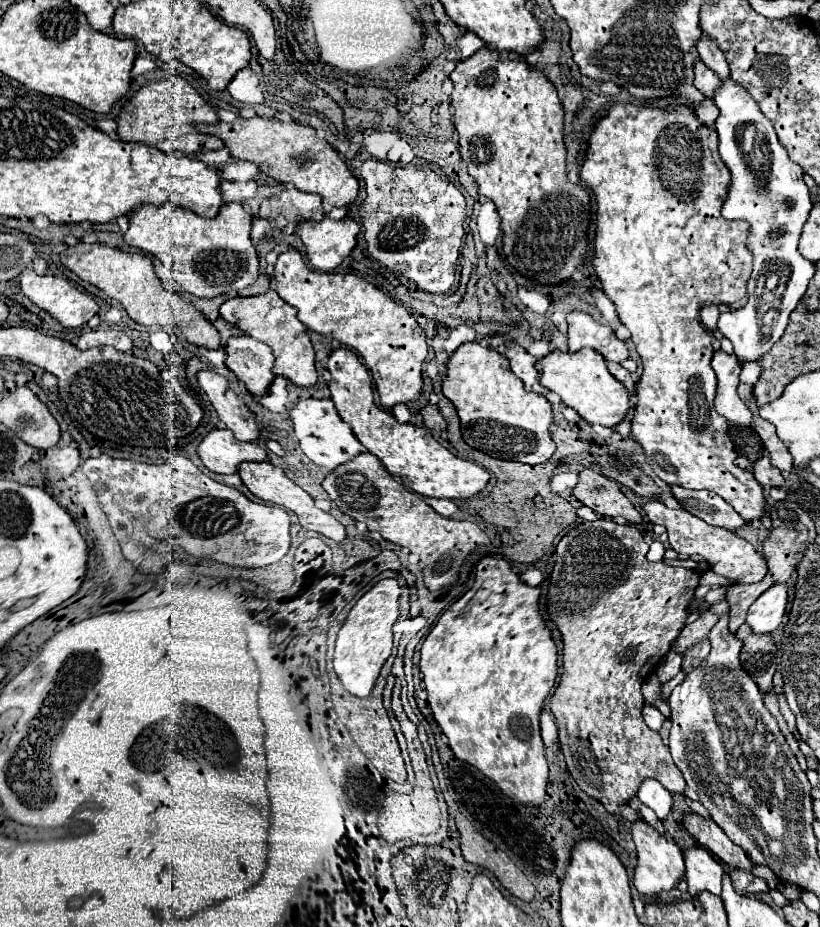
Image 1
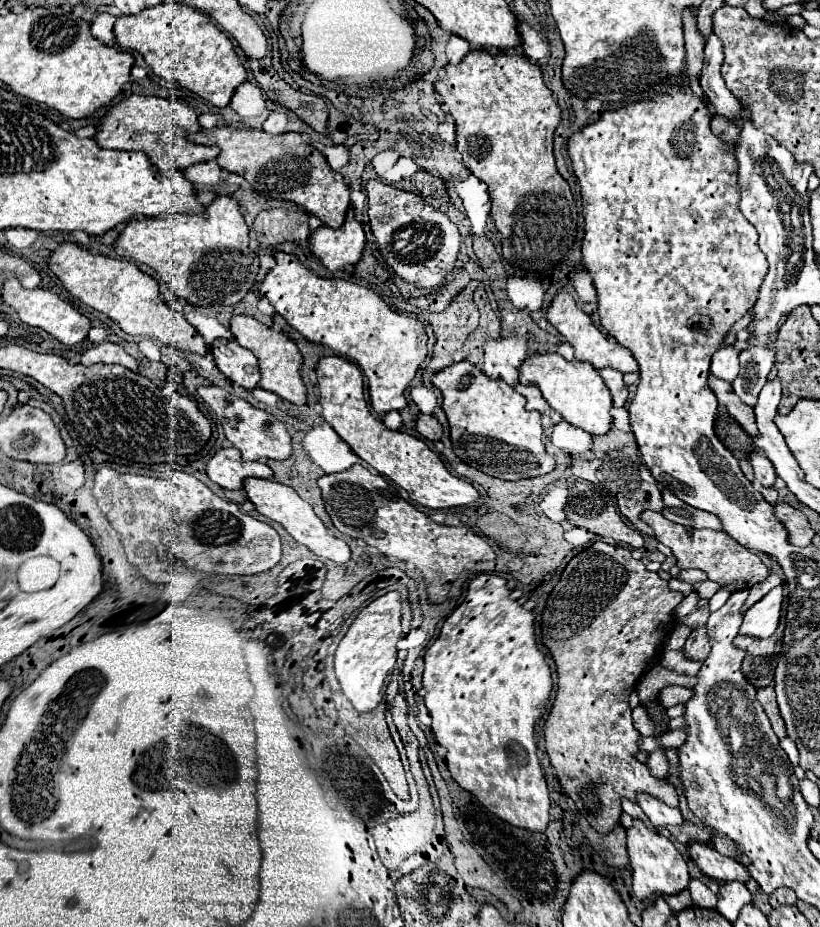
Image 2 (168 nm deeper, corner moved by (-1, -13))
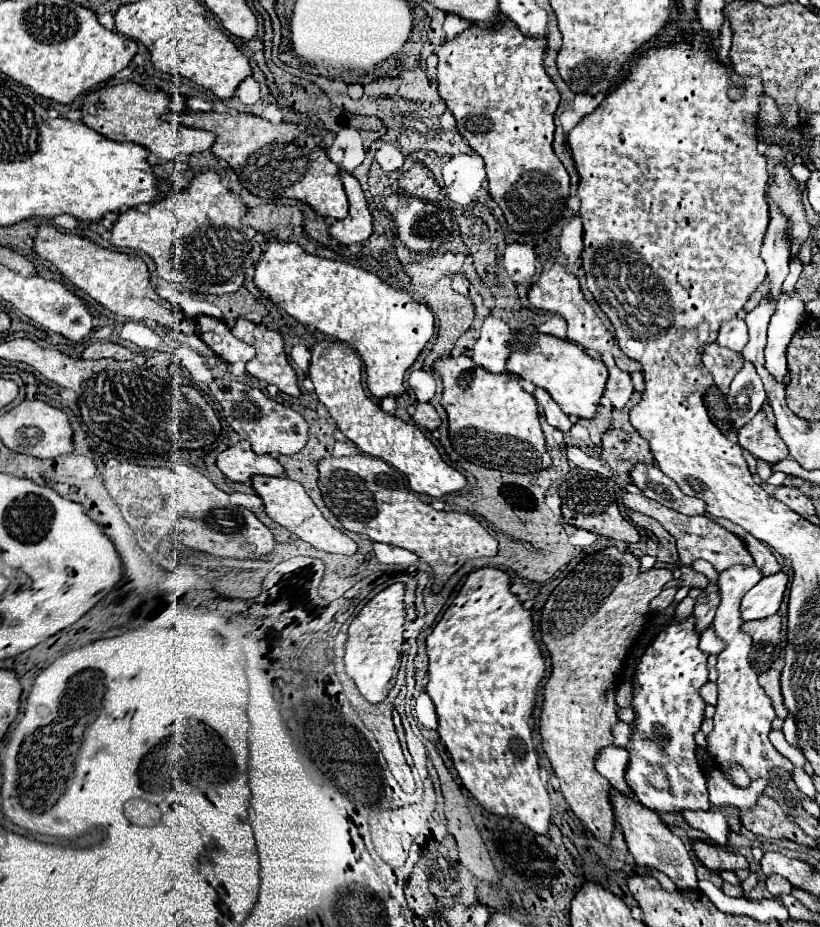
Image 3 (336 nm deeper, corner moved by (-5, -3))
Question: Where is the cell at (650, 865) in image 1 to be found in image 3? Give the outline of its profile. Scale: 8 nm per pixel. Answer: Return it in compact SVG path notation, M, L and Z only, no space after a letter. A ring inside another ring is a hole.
M611 793L611 805L613 805L615 821L621 825L621 831L625 835L627 849L635 857L635 863L641 871L645 871L645 869L663 871L677 885L677 889L695 889L697 887L695 867L693 867L693 861L691 861L687 849L683 847L681 839L677 835L673 835L661 823L661 819L655 811L647 809L639 801L633 801L629 795L621 795L621 793Z

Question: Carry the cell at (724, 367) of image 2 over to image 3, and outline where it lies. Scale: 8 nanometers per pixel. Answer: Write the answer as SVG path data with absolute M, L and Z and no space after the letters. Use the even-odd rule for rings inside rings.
M739 317L723 321L721 329L719 329L717 343L723 345L723 347L729 347L733 351L741 351L747 343L747 325L745 325L745 321L739 319Z

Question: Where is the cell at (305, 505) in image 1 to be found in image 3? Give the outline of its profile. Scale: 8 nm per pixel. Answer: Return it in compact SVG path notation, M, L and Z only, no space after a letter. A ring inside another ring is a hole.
M255 475L251 479L251 485L255 489L255 493L263 499L265 511L267 515L283 525L287 531L291 531L293 535L297 535L299 539L303 539L305 543L313 545L319 551L327 551L327 553L341 553L341 555L355 555L357 551L357 543L353 539L349 539L345 533L341 533L339 529L331 527L331 523L323 517L323 513L315 507L315 503L309 499L309 495L305 493L305 489L289 479L289 477L265 477L265 475Z

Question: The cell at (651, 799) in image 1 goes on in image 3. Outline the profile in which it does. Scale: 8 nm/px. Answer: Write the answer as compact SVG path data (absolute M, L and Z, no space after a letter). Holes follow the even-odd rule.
M691 615L685 621L673 619L647 645L633 675L631 707L635 711L635 721L631 725L631 741L625 745L625 749L629 749L629 765L625 769L625 777L639 803L653 811L677 813L681 809L709 809L707 779L695 757L695 733L699 731L705 719L705 701L701 699L699 689L707 683L709 655L703 653L697 645L699 633L695 631L695 617Z

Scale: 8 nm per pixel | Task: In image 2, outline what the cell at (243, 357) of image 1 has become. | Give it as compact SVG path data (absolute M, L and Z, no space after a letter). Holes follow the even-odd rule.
M217 339L213 343L213 357L219 371L235 385L249 391L259 387L259 361L249 349L243 349L235 341Z

